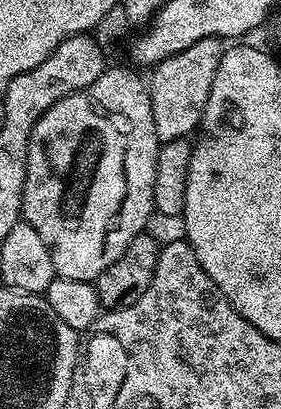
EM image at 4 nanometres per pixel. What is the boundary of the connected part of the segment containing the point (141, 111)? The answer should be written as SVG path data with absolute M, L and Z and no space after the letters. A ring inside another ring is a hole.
M106 68L105 73L99 75L99 79L95 79L95 83L91 83L91 87L83 87L83 91L75 91L71 95L59 99L59 103L52 105L37 120L31 131L31 143L27 155L27 171L21 196L21 217L31 227L35 227L35 231L39 231L43 243L47 243L47 247L51 251L51 263L56 276L96 282L99 274L107 271L107 267L111 267L111 263L115 263L115 259L119 259L119 255L123 255L123 251L127 251L127 243L131 243L131 239L135 239L135 235L145 232L147 219L155 212L153 188L155 187L155 163L157 162L158 148L155 119L151 115L149 86L144 76L140 77L139 74L132 73L129 69Z

